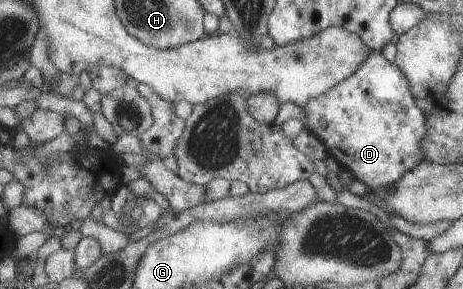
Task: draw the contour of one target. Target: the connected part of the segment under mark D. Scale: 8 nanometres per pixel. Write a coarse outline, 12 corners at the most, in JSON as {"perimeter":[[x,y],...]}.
{"perimeter":[[374,50],[303,107],[327,155],[377,190],[424,161],[428,113]]}

